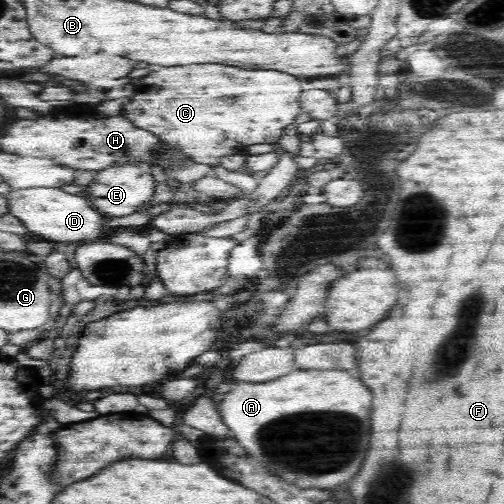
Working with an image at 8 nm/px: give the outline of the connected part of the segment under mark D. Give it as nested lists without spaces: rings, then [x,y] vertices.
[[[33,187],[13,190],[8,198],[9,213],[21,220],[28,231],[46,238],[46,241],[83,242],[105,240],[110,231],[102,224],[107,219],[85,198],[64,192],[55,187]]]

